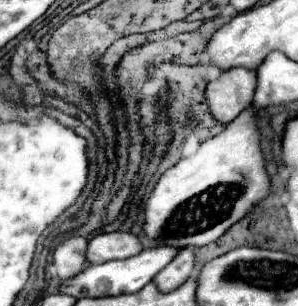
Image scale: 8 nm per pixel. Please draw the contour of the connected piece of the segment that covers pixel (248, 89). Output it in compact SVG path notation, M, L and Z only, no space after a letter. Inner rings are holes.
M231 68L221 72L221 76L215 82L209 82L205 90L211 116L219 124L229 124L235 120L241 110L251 106L255 82L257 74L245 68Z

